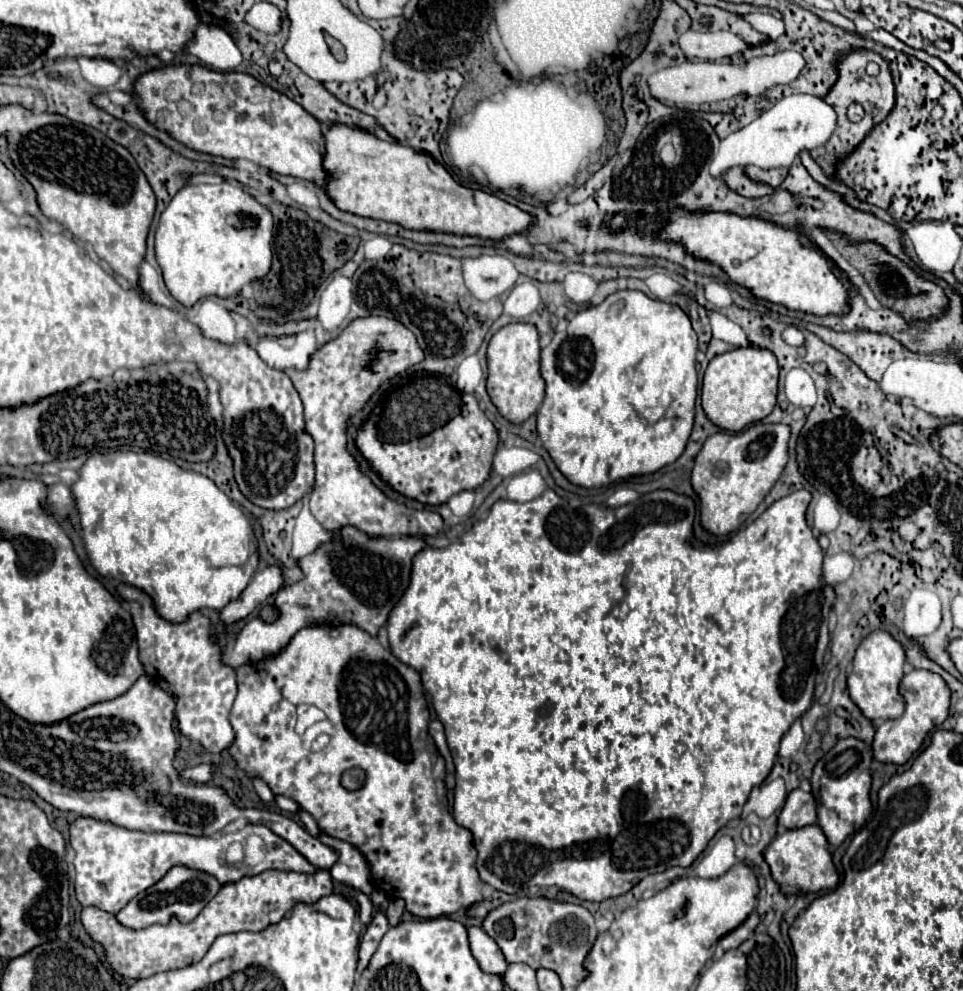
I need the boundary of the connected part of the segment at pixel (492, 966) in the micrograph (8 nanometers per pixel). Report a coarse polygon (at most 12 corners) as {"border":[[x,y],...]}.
{"border":[[479,927],[469,929],[471,953],[485,973],[505,975],[507,961]]}

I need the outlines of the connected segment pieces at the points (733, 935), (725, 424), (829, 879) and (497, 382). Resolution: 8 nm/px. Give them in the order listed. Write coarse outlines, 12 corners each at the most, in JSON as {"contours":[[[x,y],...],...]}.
{"contours":[[[753,911],[737,929],[721,937],[723,951],[739,947],[757,927]],[[745,347],[717,355],[701,405],[723,431],[777,403],[777,359]],[[817,825],[763,851],[783,895],[833,889],[839,875]],[[535,325],[489,341],[487,393],[513,425],[545,397]]]}

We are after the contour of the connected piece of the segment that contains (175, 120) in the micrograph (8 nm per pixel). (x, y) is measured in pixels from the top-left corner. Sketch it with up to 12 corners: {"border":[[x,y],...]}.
{"border":[[141,73],[189,149],[321,183],[321,123],[249,73]]}

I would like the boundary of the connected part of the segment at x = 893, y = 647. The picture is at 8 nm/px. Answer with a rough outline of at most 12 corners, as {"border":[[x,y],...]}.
{"border":[[887,631],[859,645],[847,689],[869,721],[897,719],[905,651]]}

